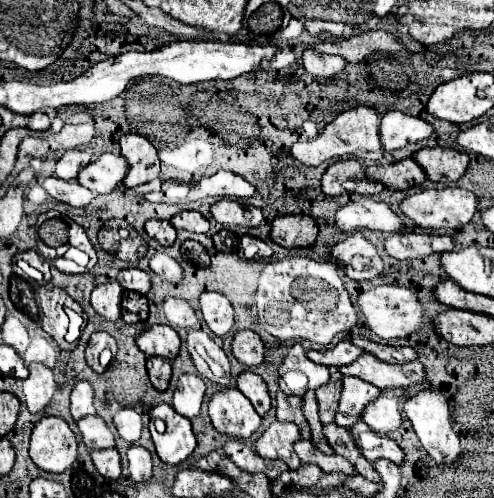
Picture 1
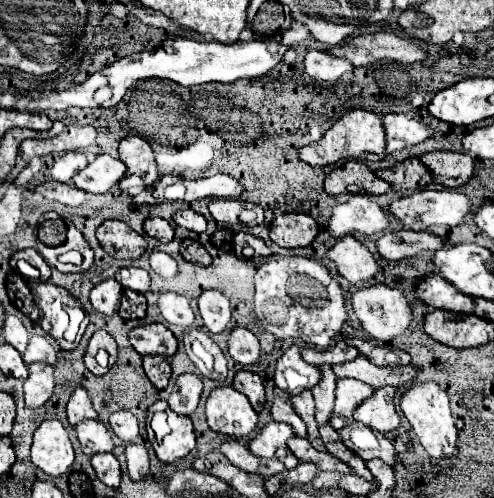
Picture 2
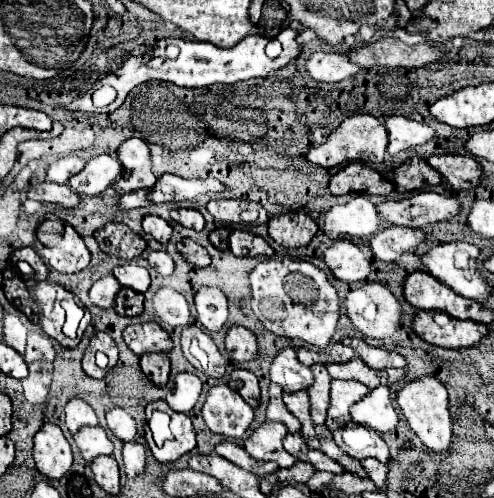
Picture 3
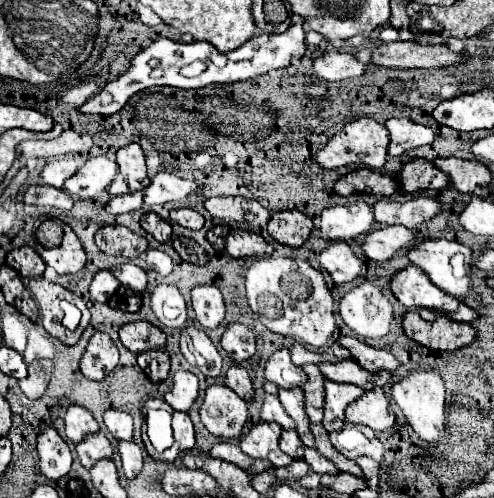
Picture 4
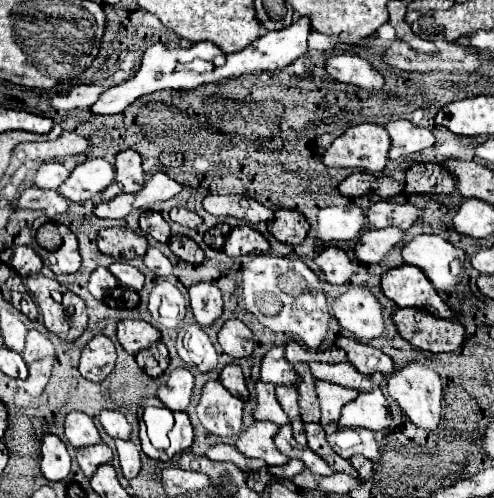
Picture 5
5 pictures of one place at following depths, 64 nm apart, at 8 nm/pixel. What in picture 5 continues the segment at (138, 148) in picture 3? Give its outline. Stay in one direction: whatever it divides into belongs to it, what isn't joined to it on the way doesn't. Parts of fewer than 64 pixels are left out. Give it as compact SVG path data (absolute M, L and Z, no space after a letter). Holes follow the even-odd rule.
M124 150L116 154L116 182L122 184L124 192L138 192L144 186L142 158L134 150Z

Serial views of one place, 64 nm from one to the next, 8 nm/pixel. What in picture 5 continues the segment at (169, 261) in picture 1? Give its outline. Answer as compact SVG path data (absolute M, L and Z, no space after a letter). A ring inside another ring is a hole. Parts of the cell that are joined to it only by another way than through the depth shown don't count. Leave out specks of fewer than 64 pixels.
M148 248L148 252L144 254L144 264L148 270L152 270L156 276L168 276L172 272L172 264L170 260L158 250L158 248Z

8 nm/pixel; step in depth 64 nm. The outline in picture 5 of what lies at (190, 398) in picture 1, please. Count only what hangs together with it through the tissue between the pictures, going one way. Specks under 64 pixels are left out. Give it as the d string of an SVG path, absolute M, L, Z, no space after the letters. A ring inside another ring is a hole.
M176 368L166 386L160 386L156 396L166 404L170 410L186 410L190 404L190 396L194 390L194 376L188 368Z

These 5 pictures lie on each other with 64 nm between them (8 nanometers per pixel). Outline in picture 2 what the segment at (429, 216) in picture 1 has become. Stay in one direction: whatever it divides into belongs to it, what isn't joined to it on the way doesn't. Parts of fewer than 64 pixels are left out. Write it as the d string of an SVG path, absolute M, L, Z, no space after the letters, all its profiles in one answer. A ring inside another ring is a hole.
M422 190L394 200L386 208L404 228L424 230L428 226L458 226L470 212L468 196L456 190Z

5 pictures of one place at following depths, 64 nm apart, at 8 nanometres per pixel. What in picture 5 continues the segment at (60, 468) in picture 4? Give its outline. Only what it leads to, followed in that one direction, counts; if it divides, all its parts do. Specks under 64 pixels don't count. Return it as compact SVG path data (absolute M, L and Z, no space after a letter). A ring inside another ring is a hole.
M48 434L42 440L40 470L44 478L50 482L64 480L70 474L70 456L66 450L66 444L60 438L56 438L54 434Z

